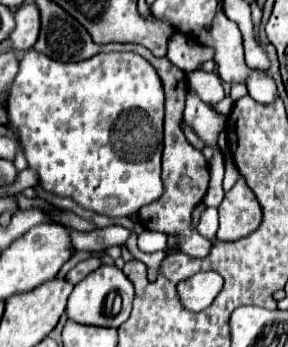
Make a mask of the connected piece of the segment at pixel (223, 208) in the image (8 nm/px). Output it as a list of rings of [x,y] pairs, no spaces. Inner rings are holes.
[[[242,177],[226,193],[222,205],[218,207],[218,213],[220,213],[220,227],[216,237],[220,241],[242,239],[260,225],[260,205]]]

